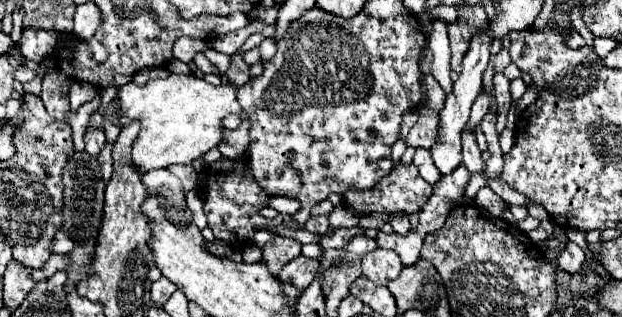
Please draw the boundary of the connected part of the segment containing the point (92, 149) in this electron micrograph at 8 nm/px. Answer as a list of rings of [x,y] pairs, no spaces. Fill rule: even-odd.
[[[87,125],[87,131],[85,131],[85,151],[89,155],[99,155],[103,145],[105,145],[103,131],[95,131],[95,127]]]

